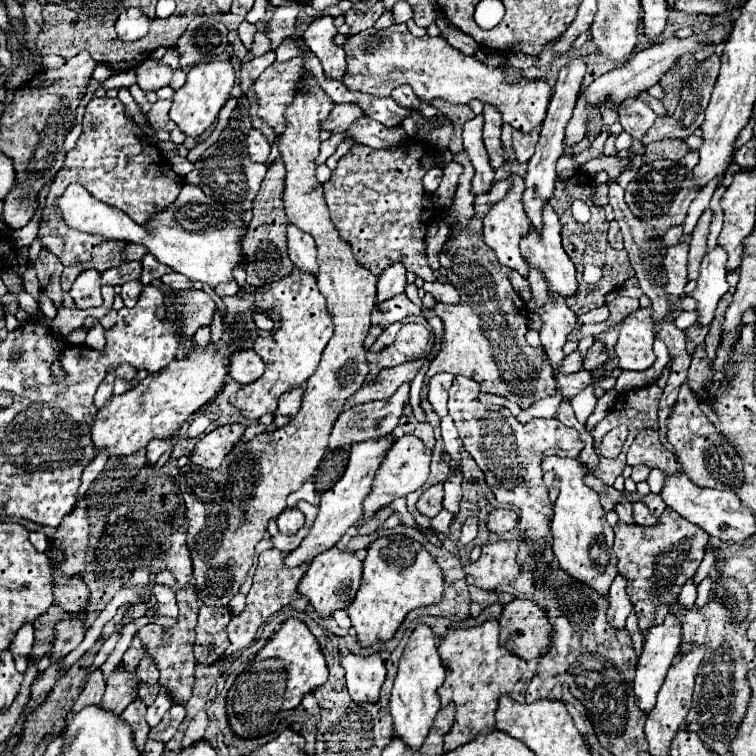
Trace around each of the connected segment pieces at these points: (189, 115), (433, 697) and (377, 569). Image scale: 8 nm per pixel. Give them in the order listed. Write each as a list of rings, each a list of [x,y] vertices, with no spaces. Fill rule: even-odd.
[[[215,60],[215,62],[201,62],[193,66],[187,72],[187,82],[183,88],[179,88],[173,96],[173,106],[171,106],[171,120],[179,126],[181,132],[187,136],[201,136],[219,116],[221,108],[231,96],[231,88],[235,84],[235,72],[229,60]]]
[[[419,624],[411,632],[409,642],[403,650],[403,656],[399,660],[399,672],[397,672],[391,700],[389,700],[395,736],[403,738],[405,744],[411,746],[413,750],[417,750],[423,744],[425,736],[429,734],[431,722],[433,722],[437,710],[441,708],[437,688],[443,682],[445,682],[445,666],[437,652],[437,638],[427,624]]]
[[[399,534],[381,536],[367,548],[367,558],[363,560],[363,580],[347,614],[361,646],[371,646],[375,640],[389,640],[409,610],[439,602],[441,594],[443,576],[439,566],[419,542]]]

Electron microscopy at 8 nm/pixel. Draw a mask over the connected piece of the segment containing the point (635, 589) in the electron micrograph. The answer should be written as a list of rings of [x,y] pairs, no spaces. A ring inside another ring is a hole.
[[[665,508],[657,526],[645,528],[639,524],[629,526],[625,522],[617,522],[613,530],[613,550],[619,558],[617,568],[629,580],[627,594],[639,616],[639,630],[647,630],[651,624],[661,622],[665,618],[669,606],[677,602],[679,590],[685,584],[685,580],[695,576],[703,560],[705,546],[709,542],[709,534],[701,526],[687,522],[671,508]]]

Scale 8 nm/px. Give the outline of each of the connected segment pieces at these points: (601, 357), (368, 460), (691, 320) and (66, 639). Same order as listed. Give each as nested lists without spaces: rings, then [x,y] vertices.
[[[595,340],[593,346],[589,348],[587,356],[585,356],[583,368],[585,368],[585,370],[593,370],[593,368],[597,368],[599,364],[603,364],[607,358],[609,358],[609,350],[607,350],[607,346],[605,346],[601,340]]]
[[[393,436],[357,442],[355,446],[351,446],[351,456],[349,456],[349,462],[347,462],[343,476],[333,484],[333,488],[329,488],[321,494],[317,518],[315,518],[311,530],[307,532],[307,538],[303,538],[301,546],[287,554],[285,566],[295,568],[295,566],[301,566],[303,562],[311,562],[317,554],[335,546],[341,540],[341,536],[355,522],[359,522],[359,514],[363,514],[363,498],[367,498],[367,494],[371,492],[371,482],[375,480],[375,470],[379,470],[379,462],[383,462],[383,454],[387,454],[387,450],[391,446],[393,446]]]
[[[695,310],[693,312],[681,312],[681,316],[675,318],[675,324],[677,324],[677,328],[685,330],[685,328],[693,326],[697,320],[699,320],[699,314],[695,314]]]
[[[63,620],[55,626],[57,636],[53,640],[51,658],[61,660],[65,654],[69,654],[73,648],[79,646],[79,642],[85,636],[85,622],[83,620]]]

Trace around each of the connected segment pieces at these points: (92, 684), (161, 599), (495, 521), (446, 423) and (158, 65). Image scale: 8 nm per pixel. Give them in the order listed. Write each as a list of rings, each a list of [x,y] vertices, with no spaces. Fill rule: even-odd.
[[[97,668],[91,672],[81,696],[73,704],[73,710],[81,710],[81,706],[87,706],[87,704],[99,704],[103,698],[103,690],[105,690],[105,680],[101,674],[101,668]]]
[[[153,584],[153,596],[155,596],[155,604],[151,606],[153,608],[153,614],[147,614],[147,616],[171,616],[175,618],[177,614],[177,600],[175,600],[175,592],[167,586],[161,586],[161,584]]]
[[[495,510],[495,512],[491,512],[491,516],[487,520],[487,526],[489,526],[491,532],[503,534],[503,532],[509,532],[517,526],[517,522],[519,522],[517,518],[519,516],[517,516],[515,510]]]
[[[451,416],[441,418],[441,438],[443,438],[443,444],[445,444],[447,454],[449,454],[451,460],[453,460],[453,462],[451,462],[451,468],[457,468],[457,466],[459,466],[459,460],[461,460],[461,456],[459,456],[461,438],[459,438],[459,434],[457,434],[457,428],[455,428]]]
[[[147,58],[147,62],[141,62],[141,66],[135,68],[135,74],[137,74],[137,84],[141,86],[143,92],[147,92],[147,90],[157,92],[159,88],[163,88],[171,82],[173,68],[169,68],[161,60]]]

